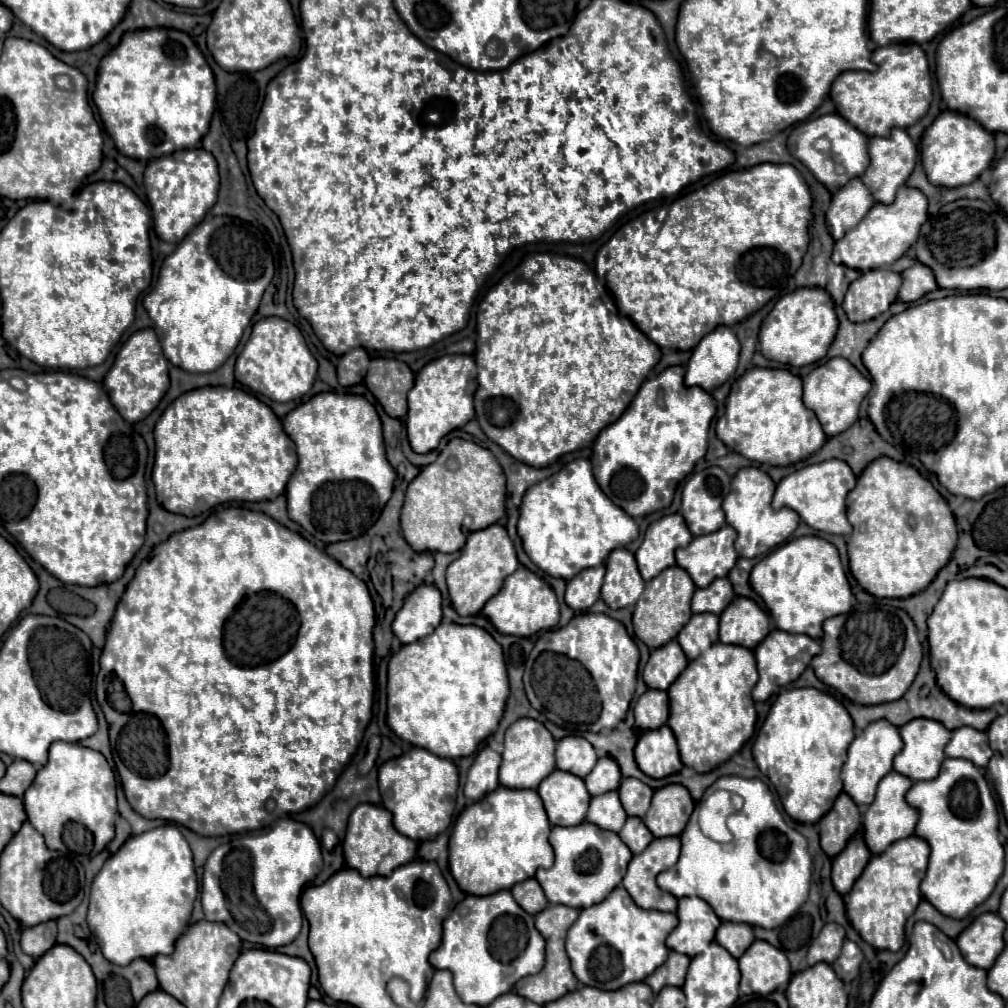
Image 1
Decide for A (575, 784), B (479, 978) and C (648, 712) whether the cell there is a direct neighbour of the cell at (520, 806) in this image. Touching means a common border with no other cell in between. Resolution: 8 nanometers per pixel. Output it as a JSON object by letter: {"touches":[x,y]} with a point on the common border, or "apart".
{"A":{"touches":[544,808]},"B":{"touches":[488,894]},"C":"apart"}

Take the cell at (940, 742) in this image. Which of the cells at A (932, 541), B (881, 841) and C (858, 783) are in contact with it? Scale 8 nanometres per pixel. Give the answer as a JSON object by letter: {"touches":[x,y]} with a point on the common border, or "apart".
{"A":"apart","B":{"touches":[903,775]},"C":{"touches":[900,750]}}

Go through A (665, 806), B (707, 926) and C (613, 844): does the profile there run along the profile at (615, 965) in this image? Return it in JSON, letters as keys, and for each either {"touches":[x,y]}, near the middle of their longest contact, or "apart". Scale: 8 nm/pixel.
{"A":"apart","B":{"touches":[671,931]},"C":{"touches":[602,900]}}

